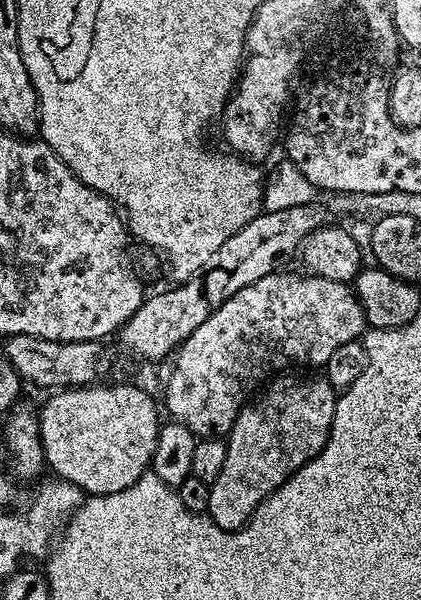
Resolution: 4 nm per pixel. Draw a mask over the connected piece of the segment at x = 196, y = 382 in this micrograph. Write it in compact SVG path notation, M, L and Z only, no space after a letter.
M283 273L264 274L257 284L241 288L237 296L229 296L225 304L214 307L205 324L190 334L174 355L175 367L167 378L167 410L171 413L168 415L185 424L196 439L230 434L240 408L248 401L247 393L258 391L276 372L286 371L283 369L287 358L299 366L323 366L335 350L349 345L355 337L356 341L368 329L359 298L348 283L325 280L315 274Z

